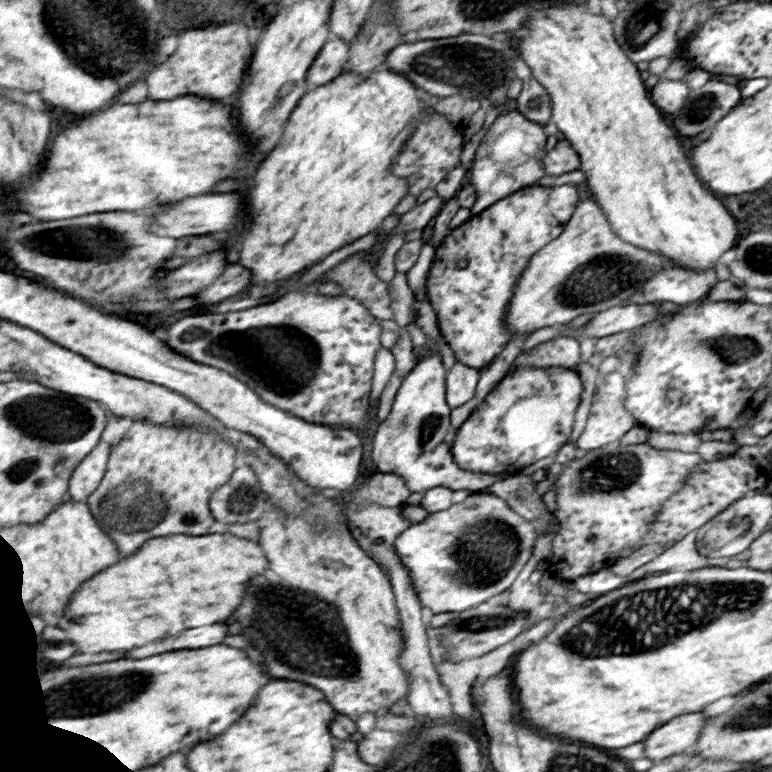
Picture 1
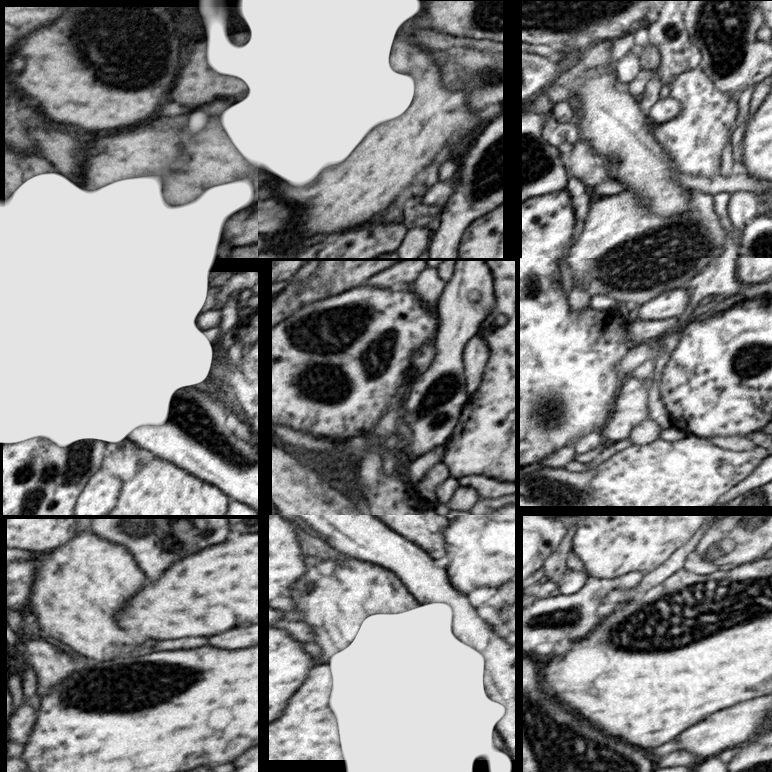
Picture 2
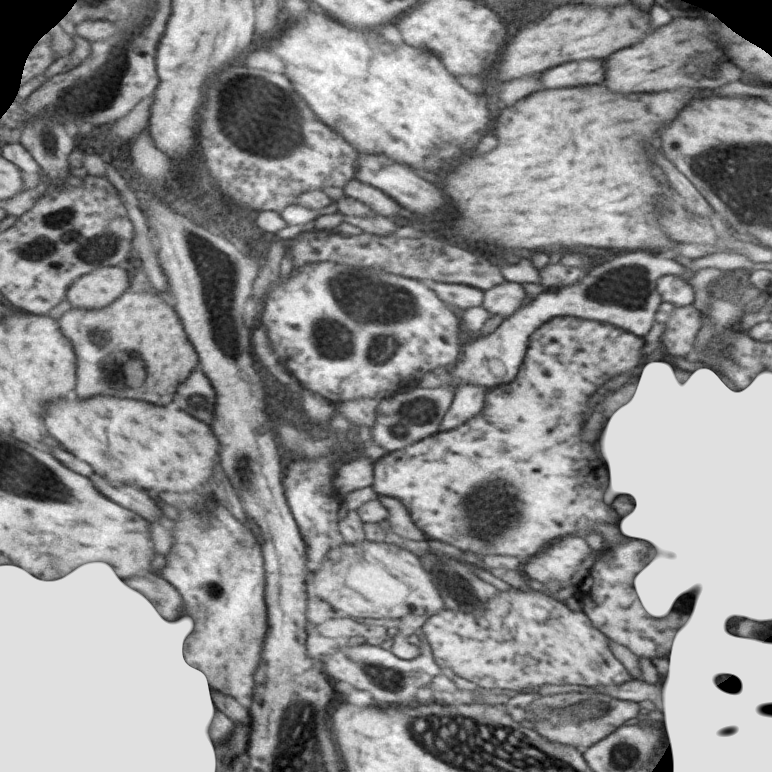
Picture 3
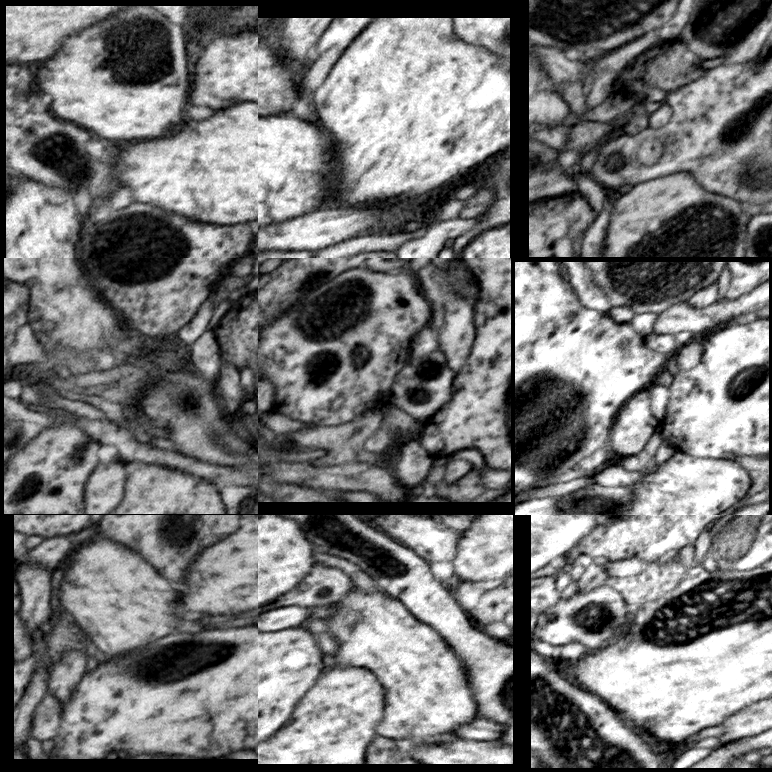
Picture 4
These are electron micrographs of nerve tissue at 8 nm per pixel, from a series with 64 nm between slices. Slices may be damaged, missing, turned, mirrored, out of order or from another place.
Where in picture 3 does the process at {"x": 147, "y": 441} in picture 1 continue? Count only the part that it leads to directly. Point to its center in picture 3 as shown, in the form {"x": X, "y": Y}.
{"x": 145, "y": 327}

